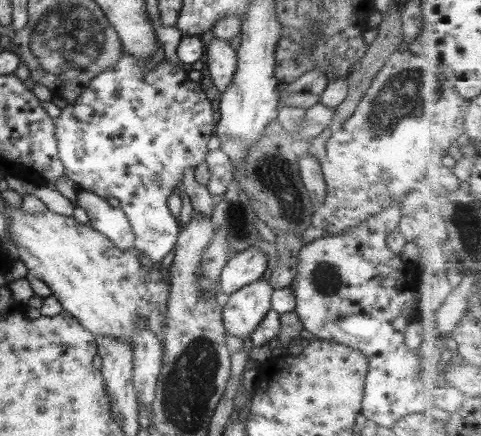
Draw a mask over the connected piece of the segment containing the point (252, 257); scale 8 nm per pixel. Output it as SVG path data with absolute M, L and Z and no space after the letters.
M250 246L246 250L232 255L220 274L219 292L227 295L236 293L250 282L263 279L268 267L266 253L259 248Z

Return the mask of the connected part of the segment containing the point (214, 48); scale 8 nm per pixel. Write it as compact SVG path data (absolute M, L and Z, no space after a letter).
M214 37L206 50L206 62L210 78L223 93L227 86L232 83L236 74L237 54L232 45L221 38Z

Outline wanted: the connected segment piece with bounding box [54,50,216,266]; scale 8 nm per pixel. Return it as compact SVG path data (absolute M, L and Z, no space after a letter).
M122 50L120 60L92 77L89 85L73 103L68 103L54 119L55 139L59 159L63 162L65 176L77 189L87 190L106 200L114 196L126 213L135 241L134 250L146 254L146 262L156 266L175 248L182 224L170 213L168 198L182 182L187 168L195 169L208 156L208 140L216 134L214 108L205 90L193 83L183 67L166 60L148 70L149 60L138 60L136 55Z

